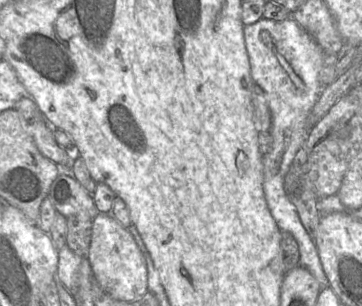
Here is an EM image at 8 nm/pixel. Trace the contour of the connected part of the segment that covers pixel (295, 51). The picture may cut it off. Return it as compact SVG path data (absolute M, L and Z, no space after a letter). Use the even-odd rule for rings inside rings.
M261 18L250 25L244 25L244 41L251 67L251 77L265 93L272 115L270 134L273 137L273 146L269 153L263 155L264 166L264 193L268 207L281 231L289 231L296 238L300 251L300 265L307 269L322 287L329 286L329 280L323 269L314 239L309 235L301 222L295 205L288 198L284 189L284 179L291 169L292 161L297 151L305 144L310 129L311 110L322 91L320 70L323 64L325 51L316 40L293 18L283 21Z

